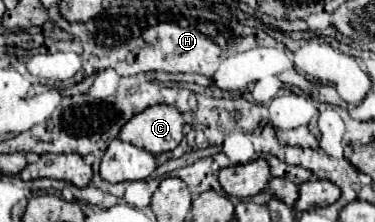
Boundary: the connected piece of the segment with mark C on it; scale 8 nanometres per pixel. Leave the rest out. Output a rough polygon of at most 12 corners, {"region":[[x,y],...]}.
{"region":[[175,106],[131,118],[119,138],[157,156],[185,138]]}

